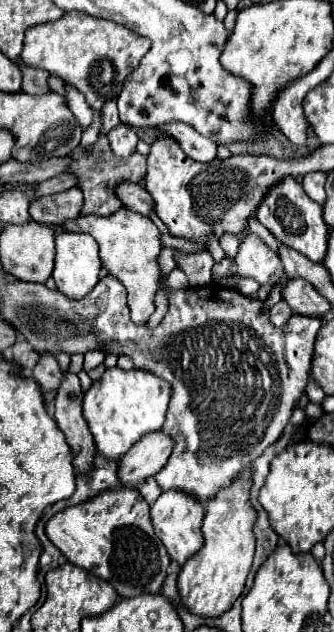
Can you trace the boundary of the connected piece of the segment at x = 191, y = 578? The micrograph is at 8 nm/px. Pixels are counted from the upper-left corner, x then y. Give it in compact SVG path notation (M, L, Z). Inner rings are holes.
M238 476L232 486L226 486L216 498L212 498L212 502L206 502L206 516L202 524L204 546L182 566L178 576L182 602L192 614L220 616L244 590L254 558L254 524L258 518L250 504L250 486L252 476Z

